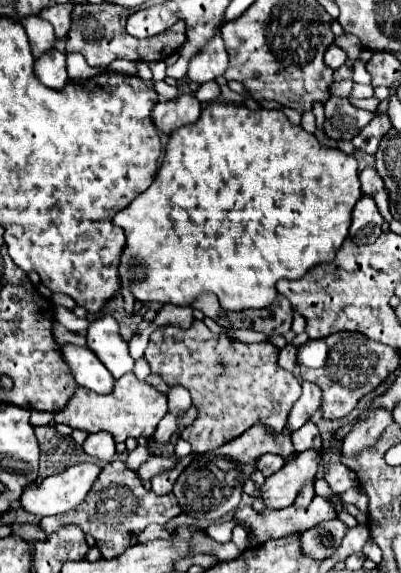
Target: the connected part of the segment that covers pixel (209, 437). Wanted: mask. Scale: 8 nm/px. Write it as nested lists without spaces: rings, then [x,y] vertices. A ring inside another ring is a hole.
[[[195,320],[189,330],[163,326],[153,332],[145,360],[151,372],[159,374],[169,386],[181,384],[191,392],[199,416],[183,430],[181,438],[193,446],[193,452],[203,454],[237,438],[255,424],[263,424],[271,434],[283,430],[289,408],[301,396],[301,384],[277,364],[277,354],[279,350],[269,342],[241,344],[223,332],[213,334],[203,322]]]

